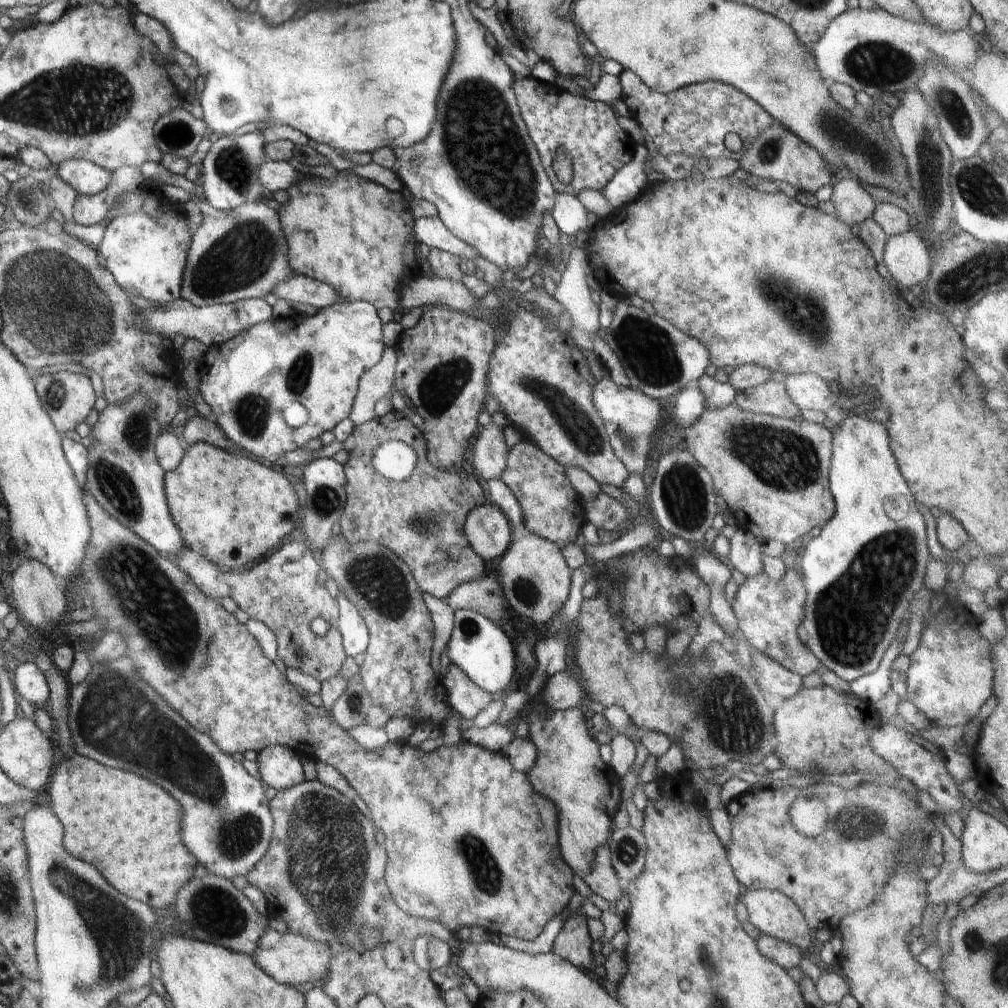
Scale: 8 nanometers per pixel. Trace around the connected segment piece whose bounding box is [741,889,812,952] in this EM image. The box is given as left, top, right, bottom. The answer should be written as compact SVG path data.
M748 889L741 901L746 906L752 926L756 926L761 933L790 942L800 948L802 952L806 952L812 947L810 928L808 928L806 918L802 914L802 910L786 894L770 889Z

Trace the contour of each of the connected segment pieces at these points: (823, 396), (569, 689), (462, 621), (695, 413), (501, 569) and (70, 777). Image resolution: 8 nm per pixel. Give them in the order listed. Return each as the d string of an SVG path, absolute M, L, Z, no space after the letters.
M791 374L783 380L784 388L788 392L788 398L792 404L796 404L800 410L820 410L828 412L835 406L838 394L830 390L828 382L824 382L816 374Z
M564 669L546 682L540 700L549 709L563 711L578 707L582 698L584 698L582 684L570 674L570 670Z
M456 609L452 618L450 642L445 646L451 664L456 664L476 686L488 694L502 692L518 674L514 641L489 618L472 609Z
M696 384L693 387L678 391L676 398L674 424L676 424L678 428L688 428L688 426L692 426L692 424L702 416L702 412L706 410L704 394L700 392L700 388L698 388Z
M520 531L515 533L498 566L498 582L506 600L520 618L549 624L560 612L570 593L572 570L561 550L545 538Z
M74 754L70 758L60 759L47 792L51 798L50 808L65 828L62 844L66 852L75 856L76 860L98 864L98 868L102 868L102 876L106 876L118 892L126 892L126 896L134 896L154 908L174 904L178 890L194 876L198 860L182 844L182 808L166 790L138 774L106 768L90 758Z

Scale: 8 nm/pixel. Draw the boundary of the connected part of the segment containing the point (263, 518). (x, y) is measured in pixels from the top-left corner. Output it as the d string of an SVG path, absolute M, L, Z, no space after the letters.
M204 442L190 446L184 452L178 468L166 472L166 496L170 512L186 538L186 546L223 570L229 568L230 571L238 571L248 564L254 564L256 560L260 561L260 556L268 556L268 552L276 550L282 538L300 522L296 492L278 470L238 452L226 452Z

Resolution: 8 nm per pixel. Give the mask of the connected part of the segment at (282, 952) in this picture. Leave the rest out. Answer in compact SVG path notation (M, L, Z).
M266 926L258 948L254 952L254 962L280 984L306 984L306 982L313 982L321 984L326 977L326 970L328 970L328 962L330 962L330 950L326 944L298 936L292 931L286 933L279 933L270 926Z

